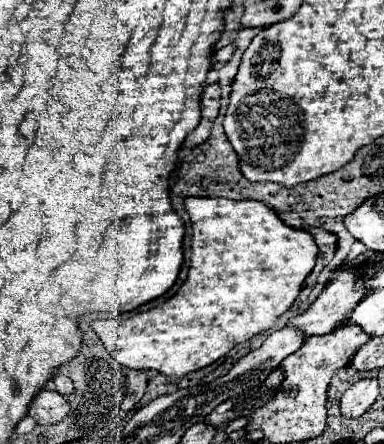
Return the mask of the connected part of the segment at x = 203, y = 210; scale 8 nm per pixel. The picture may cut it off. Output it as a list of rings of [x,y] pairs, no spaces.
[[[186,198],[184,204],[192,220],[192,264],[188,280],[182,284],[182,288],[170,300],[152,310],[132,314],[124,320],[104,318],[90,324],[110,356],[126,368],[156,370],[166,376],[186,376],[214,364],[236,344],[270,330],[276,320],[294,304],[302,290],[302,282],[316,264],[318,246],[312,234],[286,226],[272,208],[264,206],[264,202]]]

